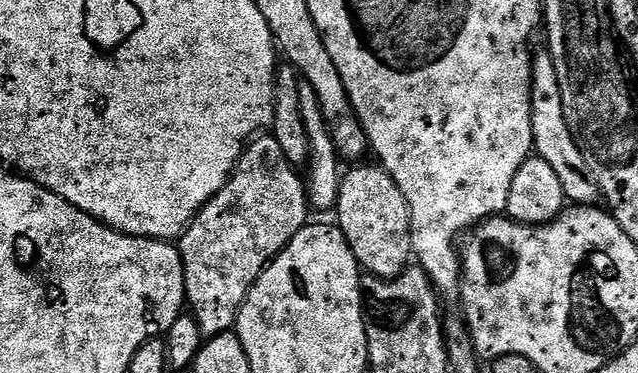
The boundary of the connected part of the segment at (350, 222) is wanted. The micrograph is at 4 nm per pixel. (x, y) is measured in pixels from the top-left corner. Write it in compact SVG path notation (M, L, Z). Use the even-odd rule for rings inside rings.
M353 165L353 167L344 172L341 176L341 188L337 194L337 206L335 208L335 222L338 227L340 227L343 237L347 237L347 245L351 245L351 253L355 253L357 262L361 264L362 268L366 272L369 271L373 275L377 275L378 280L382 279L396 279L402 271L406 270L410 266L411 256L413 253L413 246L411 245L411 217L409 216L409 206L407 201L403 197L403 193L399 189L399 185L395 185L395 181L390 175L385 171L384 167L380 165L374 165L374 167L361 167L365 165Z

